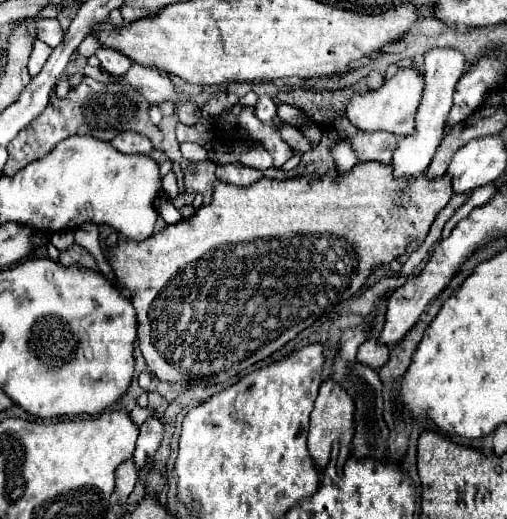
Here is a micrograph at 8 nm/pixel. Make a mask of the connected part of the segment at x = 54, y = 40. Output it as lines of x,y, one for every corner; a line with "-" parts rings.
41,18
35,22
35,28
37,28
37,38
43,40
45,44
49,44
51,48
57,48
59,42
63,40
63,30
59,26
59,20

